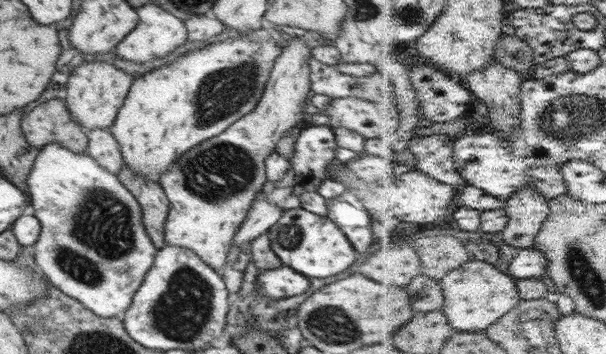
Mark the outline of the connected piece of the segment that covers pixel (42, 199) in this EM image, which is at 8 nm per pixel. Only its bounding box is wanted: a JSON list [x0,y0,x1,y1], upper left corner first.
[26,142,157,320]

